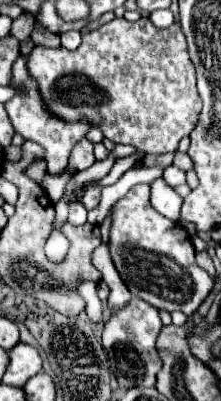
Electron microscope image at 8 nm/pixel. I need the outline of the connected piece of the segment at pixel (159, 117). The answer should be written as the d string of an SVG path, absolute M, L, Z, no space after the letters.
M140 17L130 23L126 19L114 19L100 25L96 31L82 36L78 49L68 51L64 47L48 49L34 47L28 61L30 75L38 81L46 107L66 121L92 123L96 107L96 127L114 143L136 147L140 153L168 153L176 151L182 137L188 137L196 127L202 101L196 91L196 73L188 57L186 39L178 23L168 29L158 29L148 17Z

